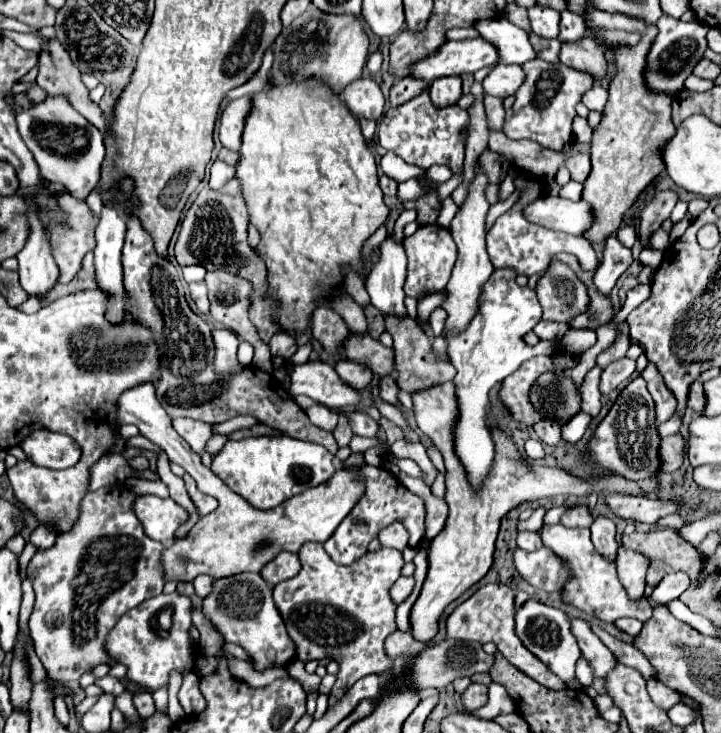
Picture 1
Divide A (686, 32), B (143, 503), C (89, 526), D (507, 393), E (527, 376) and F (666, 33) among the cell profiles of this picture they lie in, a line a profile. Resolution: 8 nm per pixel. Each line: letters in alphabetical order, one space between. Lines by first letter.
A F
B
C
D E

